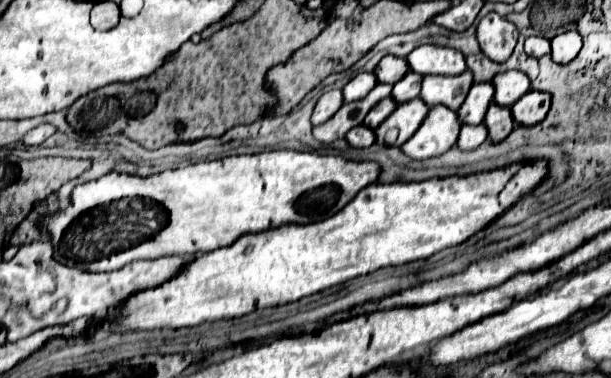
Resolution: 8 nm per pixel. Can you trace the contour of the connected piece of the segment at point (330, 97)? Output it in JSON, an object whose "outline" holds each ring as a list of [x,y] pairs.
{"outline":[[[329,90],[329,92],[325,92],[325,94],[319,98],[319,102],[317,102],[315,110],[313,110],[313,116],[311,116],[313,126],[323,124],[325,120],[329,120],[329,118],[341,108],[341,104],[343,104],[343,94],[341,94],[341,90]]]}

